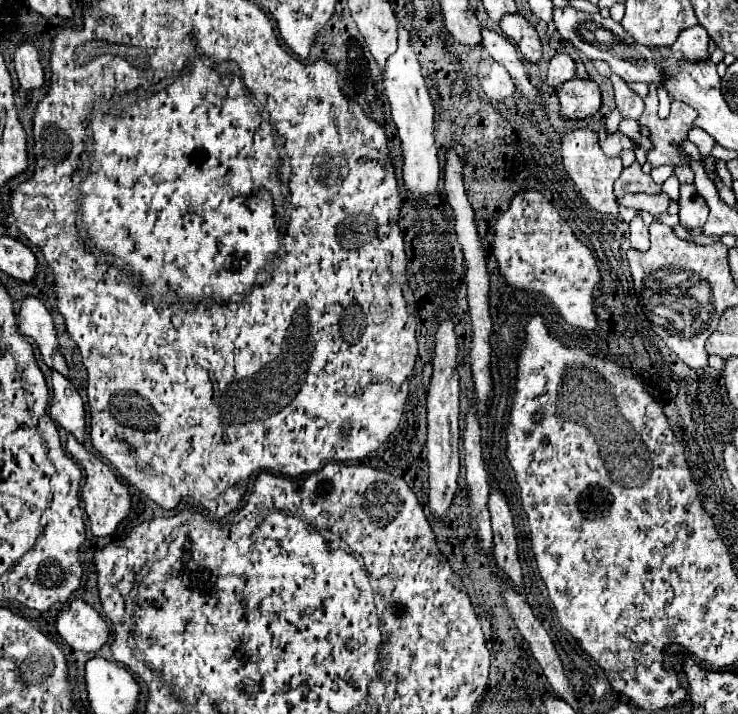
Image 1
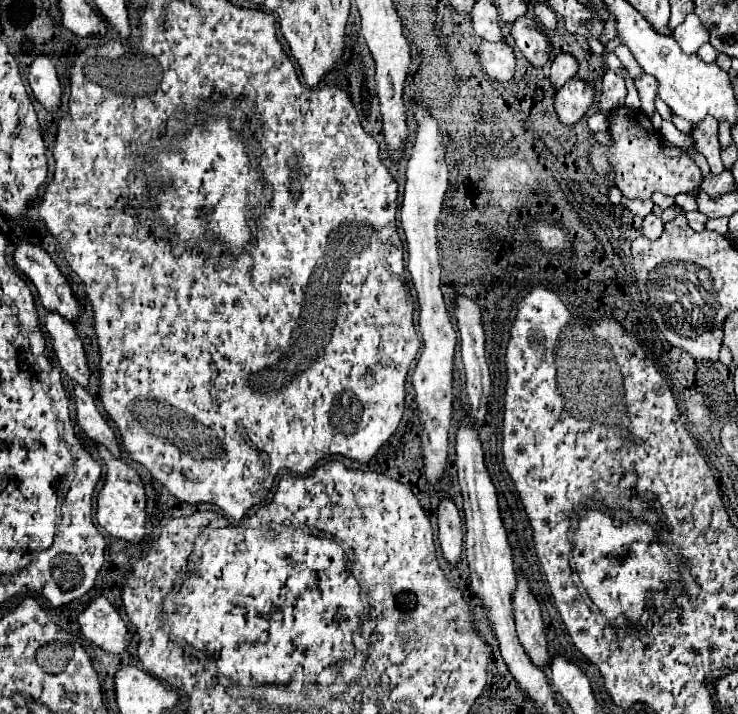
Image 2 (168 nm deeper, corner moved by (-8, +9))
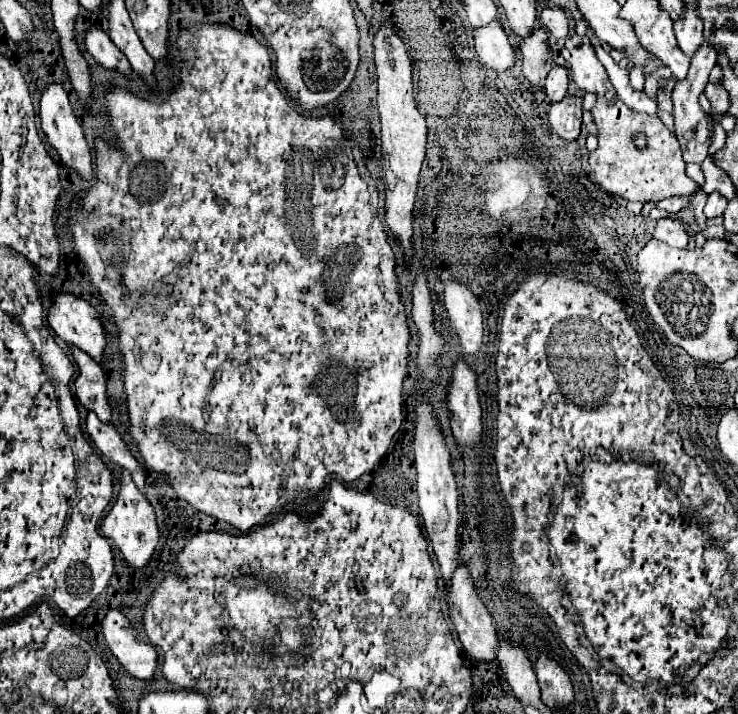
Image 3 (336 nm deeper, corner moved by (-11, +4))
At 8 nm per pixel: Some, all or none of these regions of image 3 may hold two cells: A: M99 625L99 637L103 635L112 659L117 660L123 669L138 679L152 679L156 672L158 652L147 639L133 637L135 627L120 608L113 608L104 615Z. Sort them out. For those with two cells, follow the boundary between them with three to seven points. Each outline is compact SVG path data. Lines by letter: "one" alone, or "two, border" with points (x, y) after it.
A: one

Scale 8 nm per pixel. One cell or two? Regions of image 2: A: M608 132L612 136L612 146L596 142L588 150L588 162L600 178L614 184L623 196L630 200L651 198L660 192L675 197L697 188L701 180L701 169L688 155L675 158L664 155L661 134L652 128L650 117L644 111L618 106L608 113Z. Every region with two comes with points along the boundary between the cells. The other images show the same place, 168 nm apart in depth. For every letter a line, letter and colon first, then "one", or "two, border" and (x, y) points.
A: one

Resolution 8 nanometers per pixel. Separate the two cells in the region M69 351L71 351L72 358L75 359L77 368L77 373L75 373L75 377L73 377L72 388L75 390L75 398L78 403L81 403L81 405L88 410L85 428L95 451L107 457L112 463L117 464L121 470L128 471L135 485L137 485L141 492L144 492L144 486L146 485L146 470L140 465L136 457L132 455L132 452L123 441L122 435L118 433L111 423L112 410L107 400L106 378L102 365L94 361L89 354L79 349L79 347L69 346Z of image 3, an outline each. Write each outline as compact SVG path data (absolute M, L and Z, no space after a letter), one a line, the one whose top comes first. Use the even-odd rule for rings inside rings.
M69 346L69 351L77 368L72 383L76 400L87 410L95 411L100 421L111 422L112 410L107 400L106 378L102 365L79 347Z
M88 410L86 420L86 432L89 434L88 437L95 451L107 457L112 463L117 464L121 470L128 471L135 485L141 492L144 492L146 470L127 448L122 435L118 433L111 422L100 421L93 410Z

